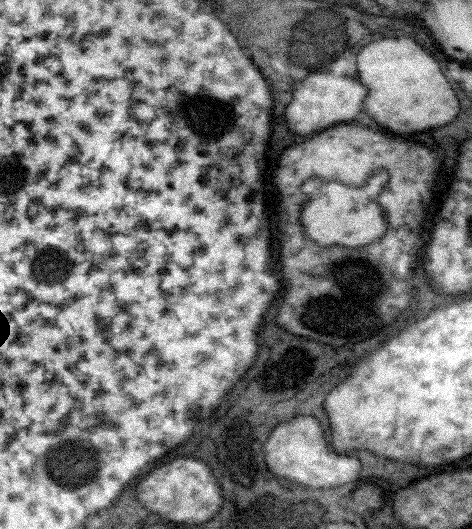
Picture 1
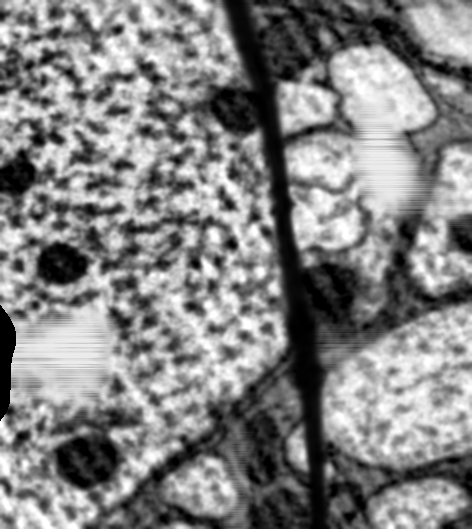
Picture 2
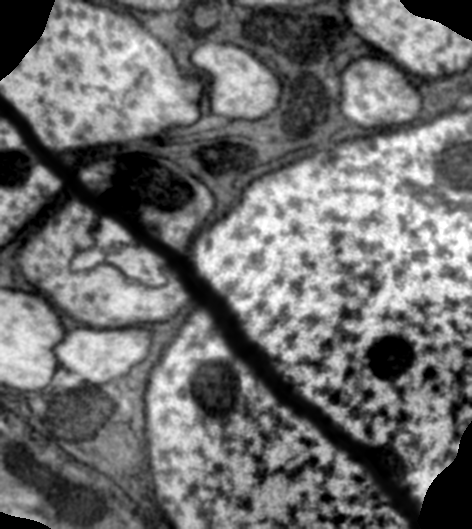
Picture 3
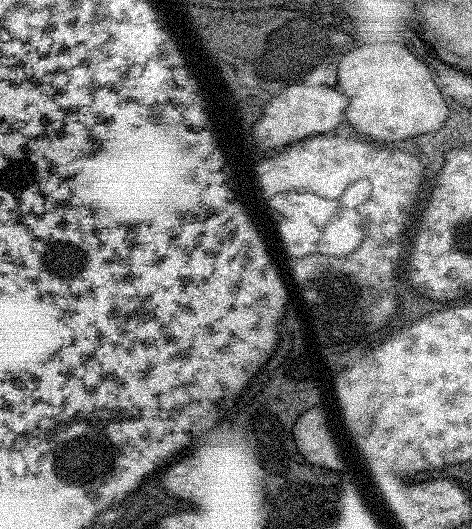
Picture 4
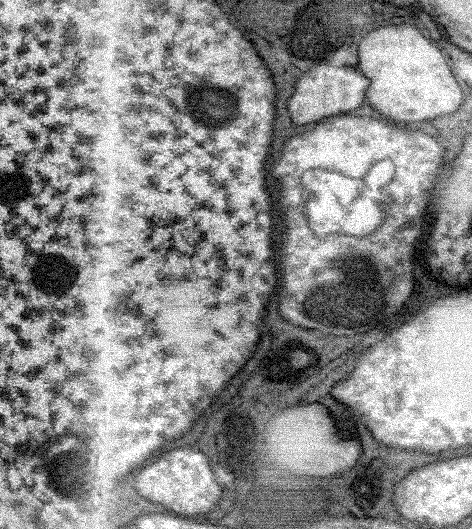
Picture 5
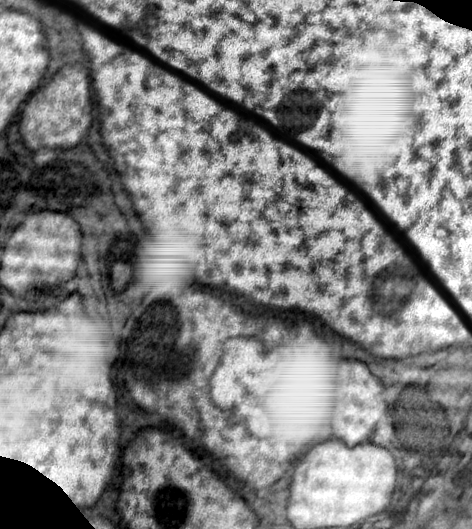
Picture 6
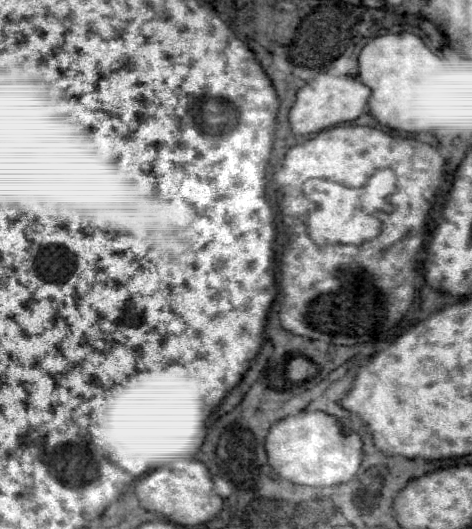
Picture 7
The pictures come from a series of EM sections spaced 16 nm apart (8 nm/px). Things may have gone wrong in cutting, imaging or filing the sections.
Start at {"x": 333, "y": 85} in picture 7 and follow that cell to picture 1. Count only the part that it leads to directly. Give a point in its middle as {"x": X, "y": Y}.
{"x": 323, "y": 100}

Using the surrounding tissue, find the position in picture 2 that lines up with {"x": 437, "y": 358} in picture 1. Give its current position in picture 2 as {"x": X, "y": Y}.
{"x": 412, "y": 363}

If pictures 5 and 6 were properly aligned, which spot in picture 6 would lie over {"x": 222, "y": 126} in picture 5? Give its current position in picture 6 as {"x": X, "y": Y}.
{"x": 369, "y": 290}

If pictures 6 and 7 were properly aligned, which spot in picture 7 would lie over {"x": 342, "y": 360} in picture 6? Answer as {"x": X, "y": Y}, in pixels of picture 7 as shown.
{"x": 294, "y": 132}

